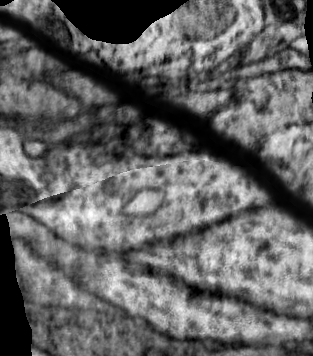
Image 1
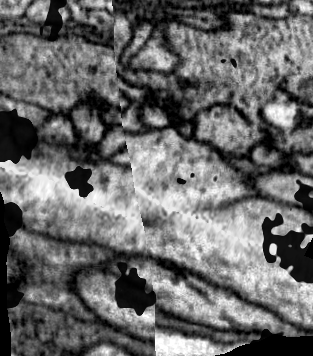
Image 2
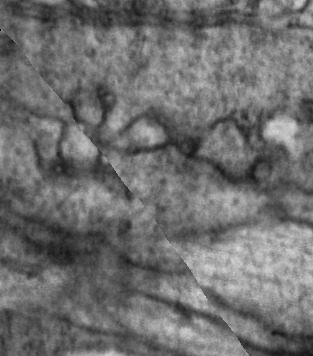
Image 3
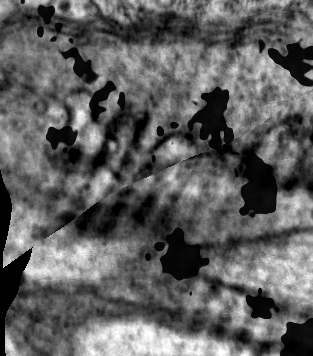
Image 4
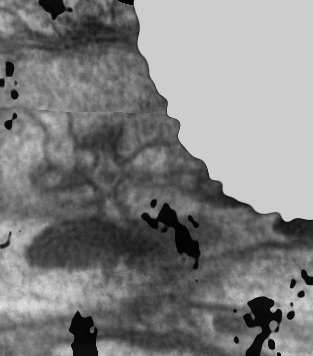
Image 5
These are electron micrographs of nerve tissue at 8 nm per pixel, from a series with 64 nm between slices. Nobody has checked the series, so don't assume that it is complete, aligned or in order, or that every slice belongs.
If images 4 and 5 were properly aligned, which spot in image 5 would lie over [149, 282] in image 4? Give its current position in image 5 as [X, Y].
[116, 308]

